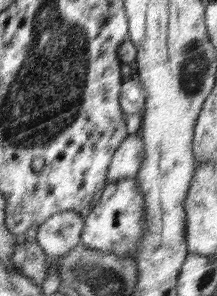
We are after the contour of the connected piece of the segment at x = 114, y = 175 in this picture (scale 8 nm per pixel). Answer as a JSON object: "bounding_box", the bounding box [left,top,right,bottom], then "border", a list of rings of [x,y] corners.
{"bounding_box":[107,134,144,184],"border":[[[139,134],[127,136],[109,162],[107,183],[113,184],[121,179],[136,177],[144,157],[144,143]]]}

